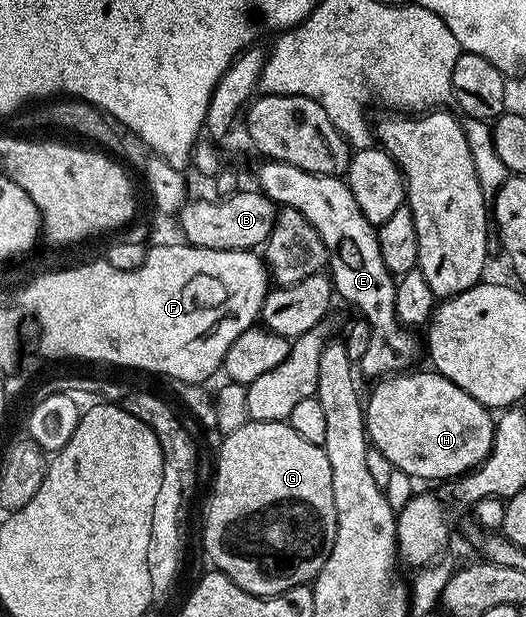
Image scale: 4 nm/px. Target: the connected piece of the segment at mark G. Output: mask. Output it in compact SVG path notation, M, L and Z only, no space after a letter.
M247 421L243 428L235 428L235 432L224 435L220 439L221 451L217 454L217 479L213 482L213 495L209 498L209 507L205 510L205 550L214 562L216 569L226 574L243 592L254 594L260 598L270 598L276 594L287 592L296 586L312 583L317 573L323 568L331 548L335 544L337 517L335 516L335 492L331 492L331 464L327 464L324 446L311 444L311 440L303 440L295 428L284 422Z

